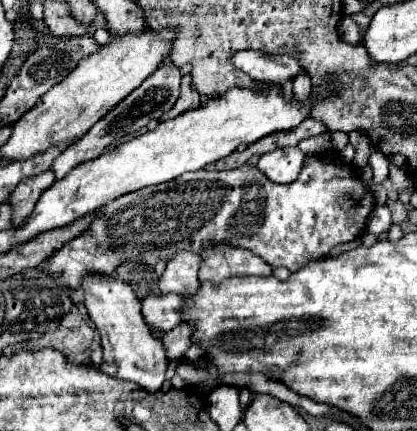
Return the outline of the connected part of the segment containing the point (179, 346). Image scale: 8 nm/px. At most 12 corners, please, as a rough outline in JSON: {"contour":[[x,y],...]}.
{"contour":[[194,324],[164,334],[168,360],[182,358],[192,344]]}

